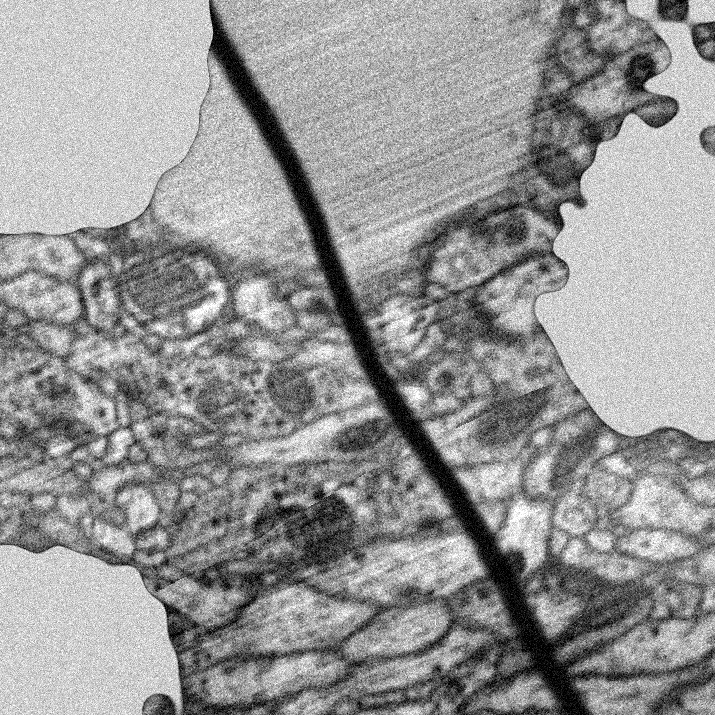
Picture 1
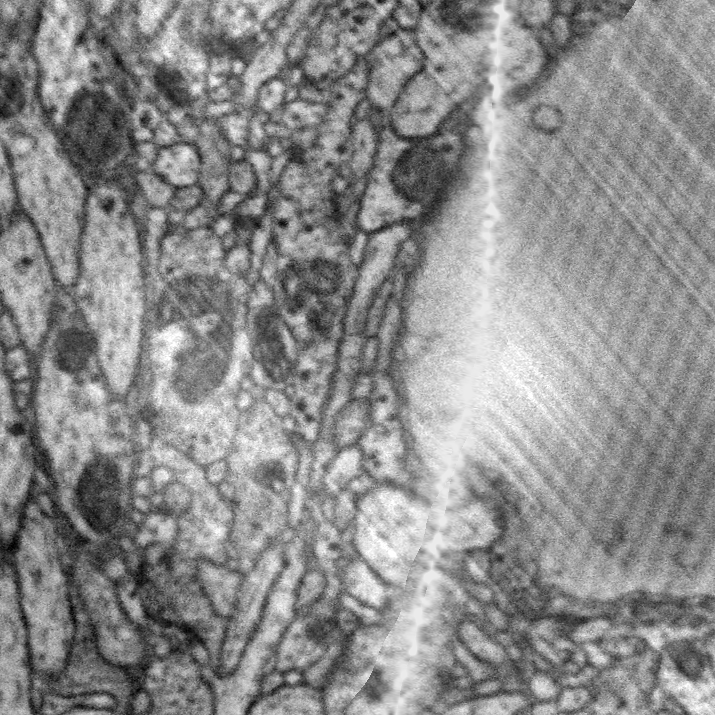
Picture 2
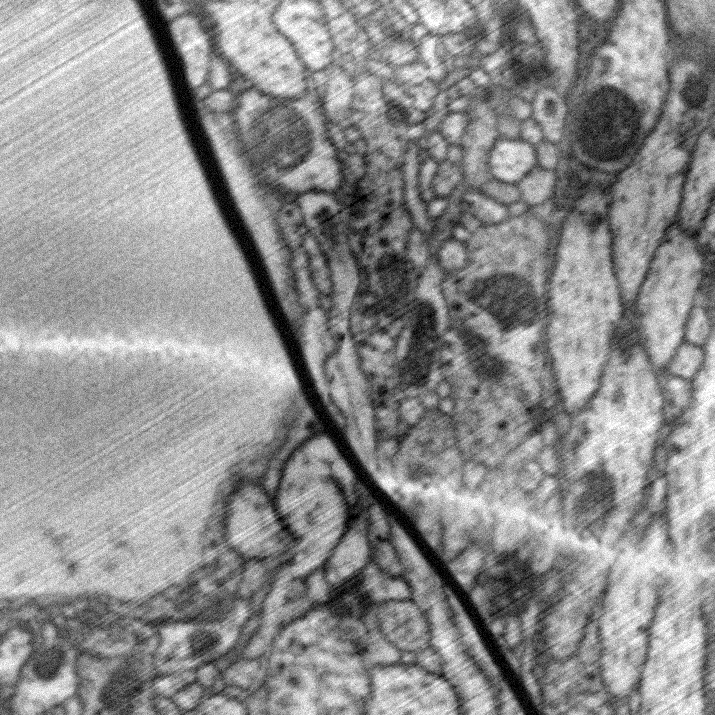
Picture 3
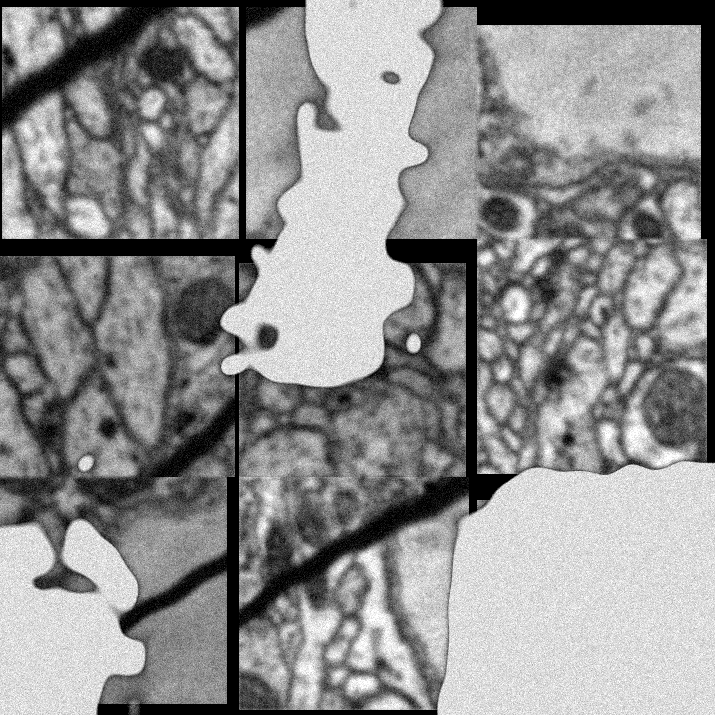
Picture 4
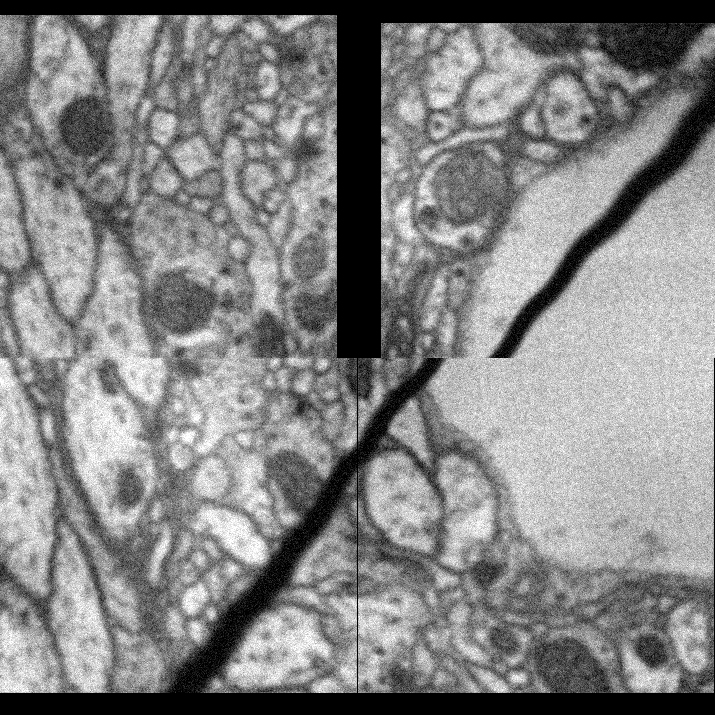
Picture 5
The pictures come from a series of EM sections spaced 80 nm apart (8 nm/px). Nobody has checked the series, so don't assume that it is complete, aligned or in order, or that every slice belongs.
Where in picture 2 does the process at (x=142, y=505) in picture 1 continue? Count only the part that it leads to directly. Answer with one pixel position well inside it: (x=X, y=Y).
(x=179, y=164)

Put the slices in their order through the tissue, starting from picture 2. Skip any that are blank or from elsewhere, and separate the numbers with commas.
2, 3, 4, 5, 1

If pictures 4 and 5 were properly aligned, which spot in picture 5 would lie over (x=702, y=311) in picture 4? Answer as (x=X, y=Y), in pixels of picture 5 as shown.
(x=498, y=94)

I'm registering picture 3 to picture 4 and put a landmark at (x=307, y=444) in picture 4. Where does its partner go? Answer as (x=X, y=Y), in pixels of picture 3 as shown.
(x=385, y=680)

